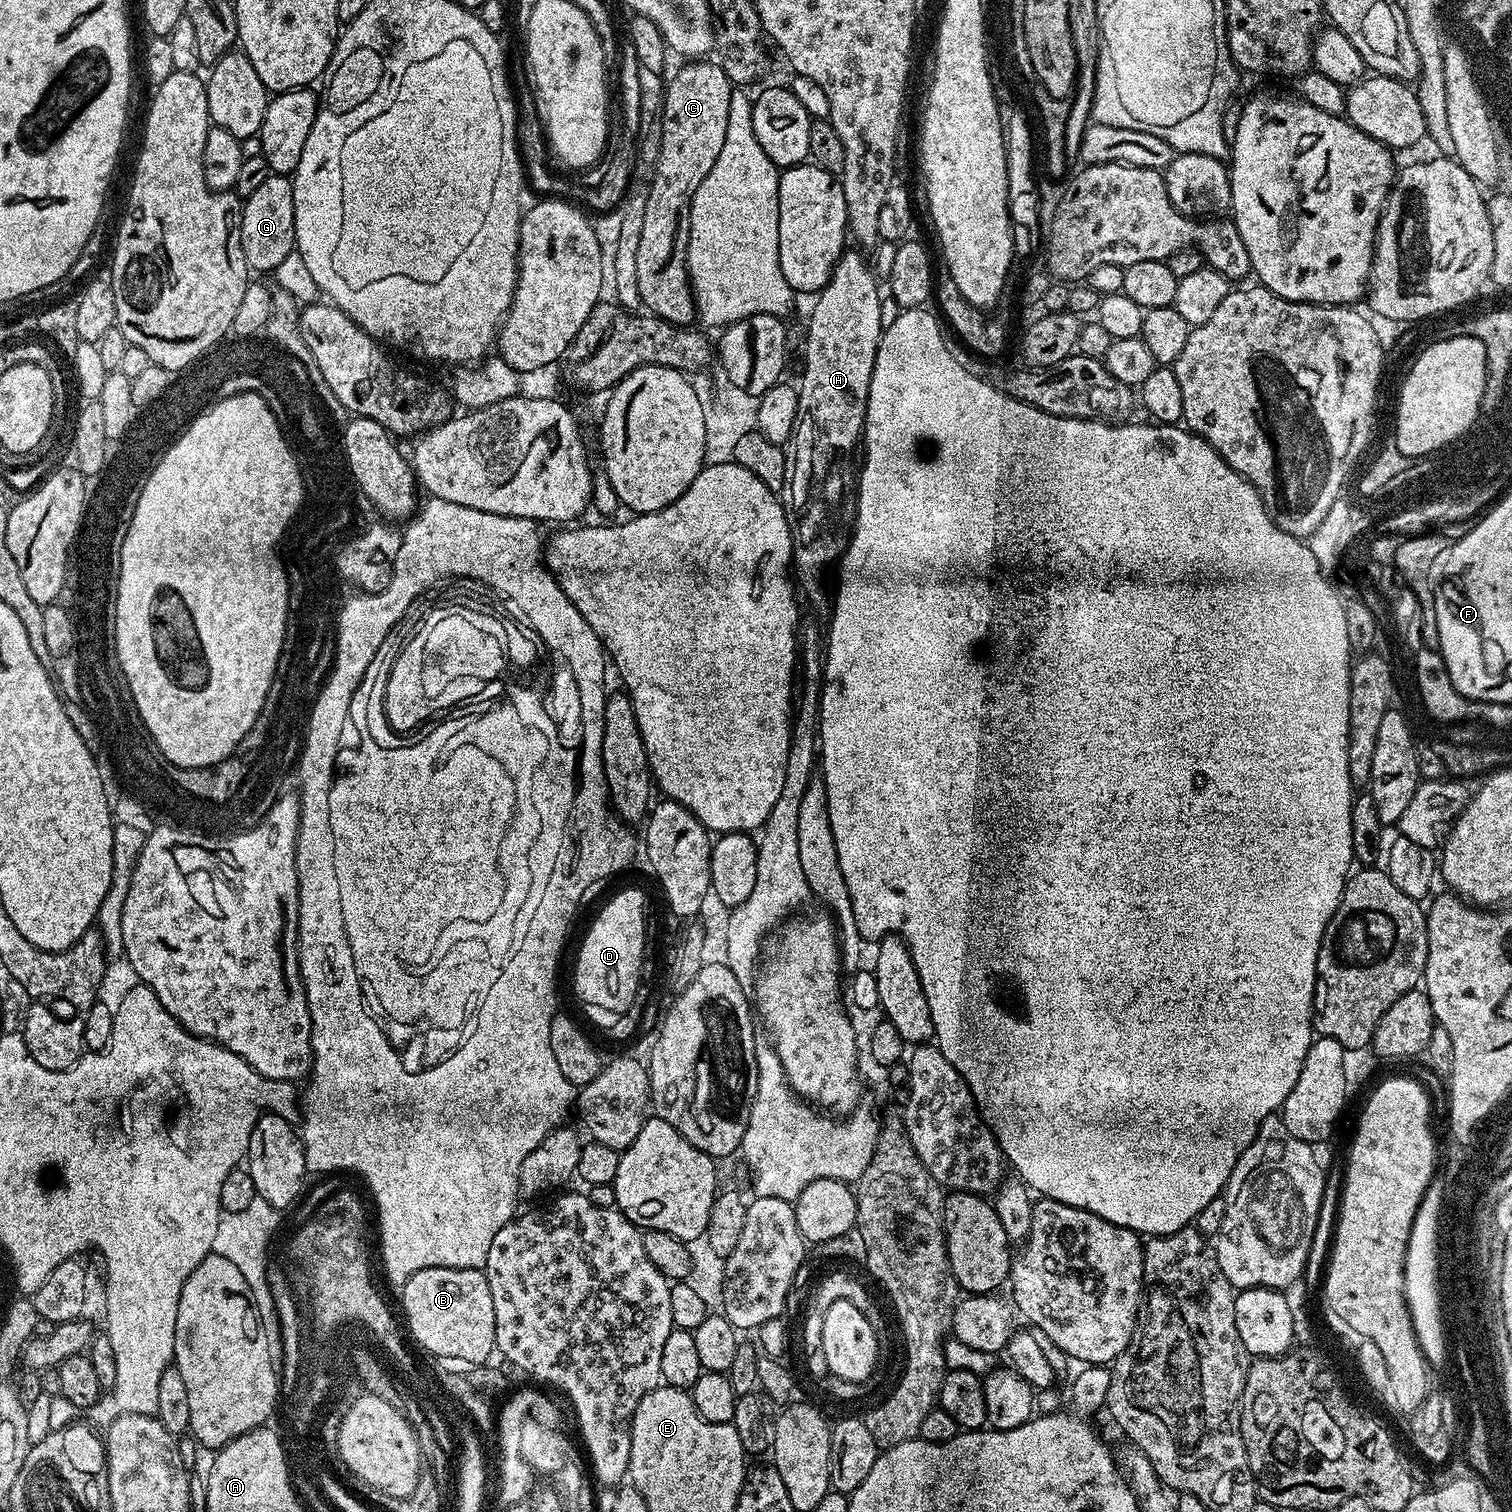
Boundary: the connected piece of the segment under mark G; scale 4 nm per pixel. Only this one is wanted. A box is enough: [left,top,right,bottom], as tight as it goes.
[240,174,296,273]

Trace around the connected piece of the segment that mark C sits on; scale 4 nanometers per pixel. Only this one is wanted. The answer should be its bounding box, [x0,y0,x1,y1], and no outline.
[634,62,734,326]

